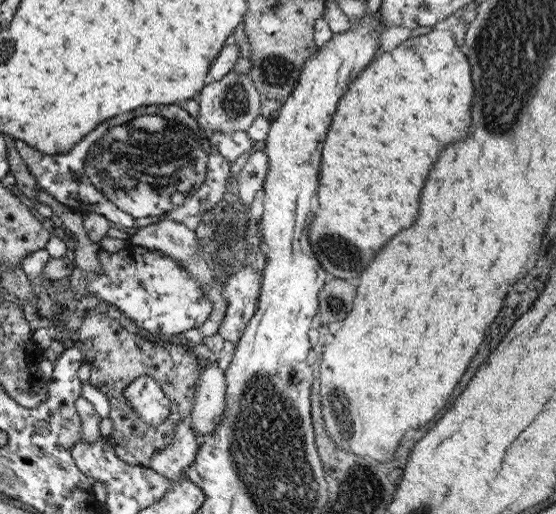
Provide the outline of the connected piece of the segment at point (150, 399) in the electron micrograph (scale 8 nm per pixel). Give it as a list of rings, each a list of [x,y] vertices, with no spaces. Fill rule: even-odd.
[[[148,374],[135,378],[122,393],[132,410],[138,412],[138,415],[152,426],[157,427],[163,423],[171,412],[169,398],[155,378]]]

